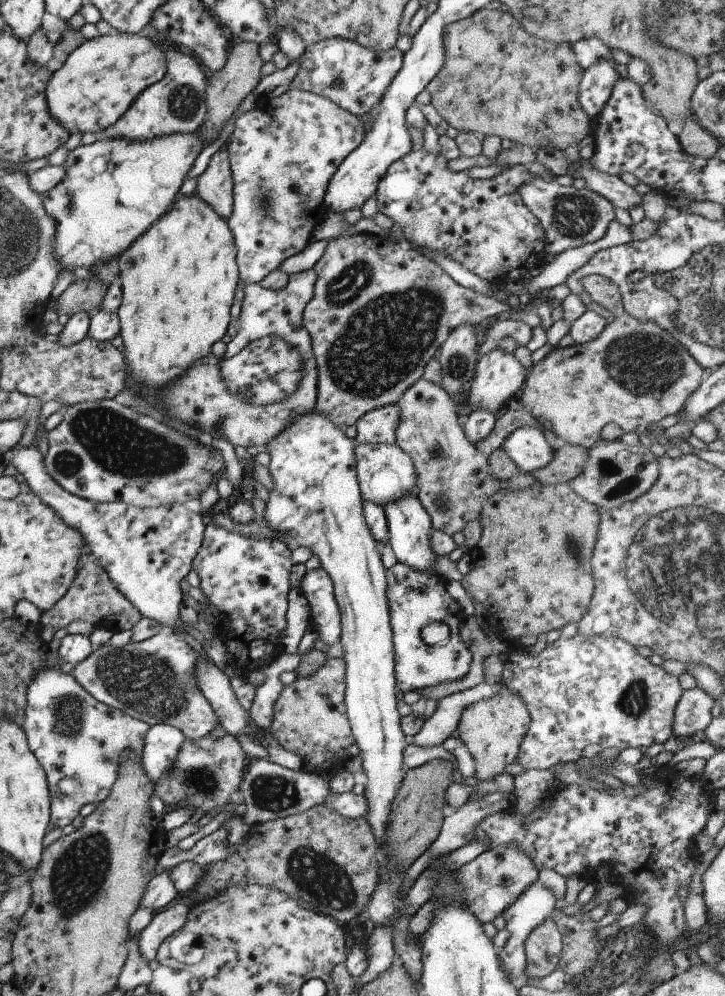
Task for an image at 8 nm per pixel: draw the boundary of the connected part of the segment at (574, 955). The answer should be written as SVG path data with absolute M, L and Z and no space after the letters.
M555 909L551 916L562 940L557 967L566 974L567 978L577 976L592 967L603 944L593 938L597 923L590 922L587 913L577 912L568 917L563 916L560 909Z

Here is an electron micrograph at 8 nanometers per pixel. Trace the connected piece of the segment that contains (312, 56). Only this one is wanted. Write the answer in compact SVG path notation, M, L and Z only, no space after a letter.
M331 37L305 47L290 87L325 97L334 105L361 117L381 100L401 65L402 52L395 46L378 53L356 42Z

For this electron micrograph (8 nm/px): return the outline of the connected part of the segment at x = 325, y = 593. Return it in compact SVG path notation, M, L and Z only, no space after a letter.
M321 567L306 570L299 587L310 608L310 634L329 646L325 656L342 658L340 614L329 575Z

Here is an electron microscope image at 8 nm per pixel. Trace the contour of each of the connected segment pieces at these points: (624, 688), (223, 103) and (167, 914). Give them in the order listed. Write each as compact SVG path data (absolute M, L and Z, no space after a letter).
M575 633L568 640L558 638L537 656L529 650L515 648L499 654L499 658L502 662L501 684L521 697L530 714L528 729L514 758L525 770L547 770L557 763L573 764L587 744L621 751L629 746L645 748L663 743L672 735L674 708L683 691L678 677L667 674L659 665L651 665L624 640L600 635L585 639Z
M245 41L237 42L237 44L229 44L226 54L226 61L221 70L211 74L211 77L206 82L204 88L204 99L206 106L205 120L199 128L202 143L209 144L218 134L223 123L236 111L236 108L255 88L255 85L260 80L259 68L263 62L259 58L257 49L258 44L248 43Z
M176 904L151 917L136 938L139 954L145 962L154 959L156 950L164 938L183 926L188 909L185 904Z

